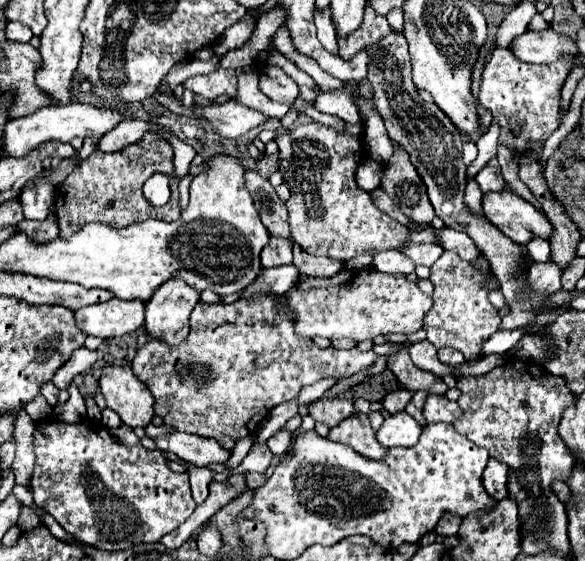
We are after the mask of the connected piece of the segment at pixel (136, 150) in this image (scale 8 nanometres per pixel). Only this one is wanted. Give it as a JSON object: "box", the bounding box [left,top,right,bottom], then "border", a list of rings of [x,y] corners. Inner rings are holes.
{"box":[55,132,181,240],"border":[[[149,132],[139,142],[111,154],[95,150],[89,158],[79,162],[79,168],[75,168],[75,172],[71,172],[71,176],[63,184],[55,188],[55,216],[59,220],[59,236],[63,240],[69,240],[77,230],[81,230],[89,222],[103,222],[113,228],[127,228],[147,218],[179,220],[181,208],[179,208],[177,186],[179,178],[175,176],[173,166],[173,146],[161,134]],[[155,172],[171,176],[173,200],[169,200],[165,206],[159,208],[151,206],[141,192],[145,180]]]}

